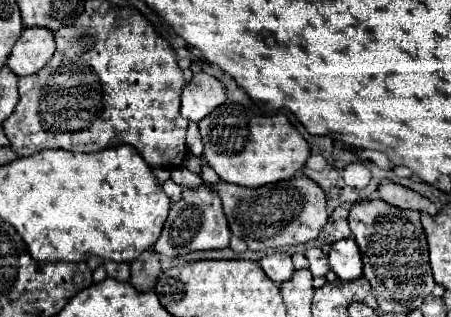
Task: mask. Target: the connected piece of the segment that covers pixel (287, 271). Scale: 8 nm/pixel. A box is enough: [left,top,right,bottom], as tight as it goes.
[260,252,294,284]

